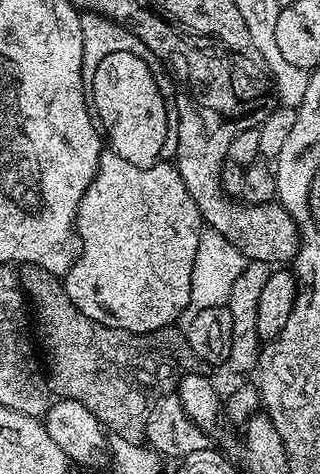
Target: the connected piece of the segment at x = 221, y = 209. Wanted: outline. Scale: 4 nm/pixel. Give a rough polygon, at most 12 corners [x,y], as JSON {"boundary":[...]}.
{"boundary":[[207,201],[204,224],[250,261],[289,263],[301,226],[280,207]]}

